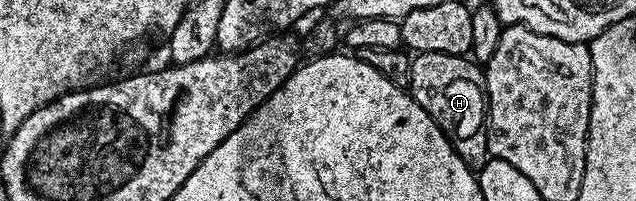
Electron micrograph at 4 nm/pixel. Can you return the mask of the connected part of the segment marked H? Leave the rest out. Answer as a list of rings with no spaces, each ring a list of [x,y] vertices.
[[[427,52],[426,54],[417,54],[412,59],[410,70],[412,72],[411,80],[409,81],[409,90],[413,95],[413,98],[418,104],[425,109],[431,116],[431,120],[435,120],[435,124],[446,136],[449,137],[449,142],[455,148],[455,152],[460,158],[468,164],[470,170],[479,172],[485,166],[485,163],[489,161],[491,155],[487,148],[487,132],[485,131],[485,124],[487,121],[487,99],[485,97],[485,76],[482,67],[478,63],[470,60],[468,57],[459,54],[444,54],[443,52]]]

